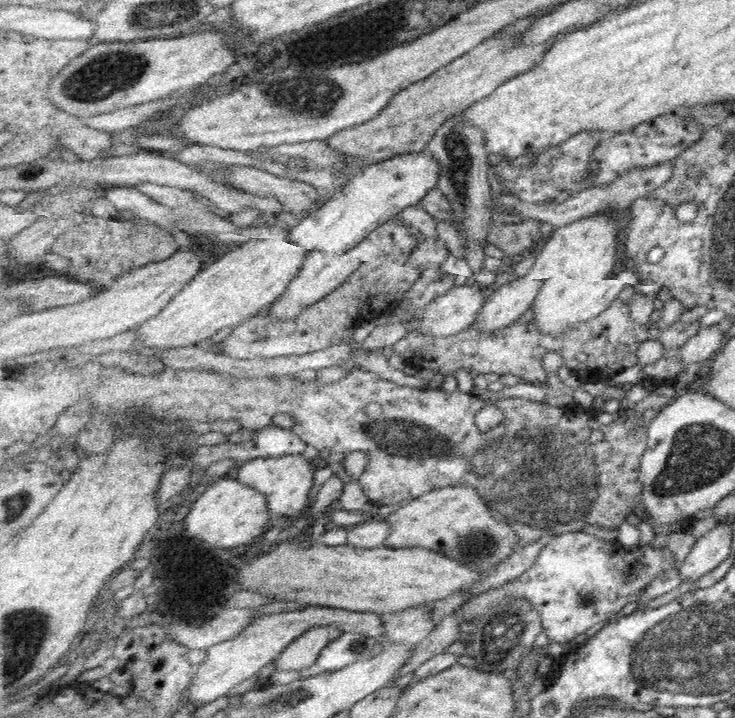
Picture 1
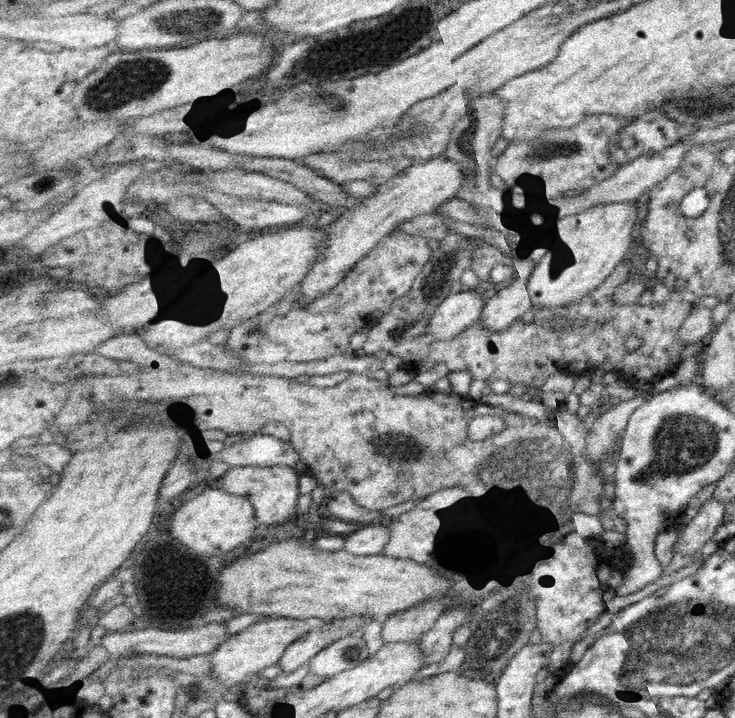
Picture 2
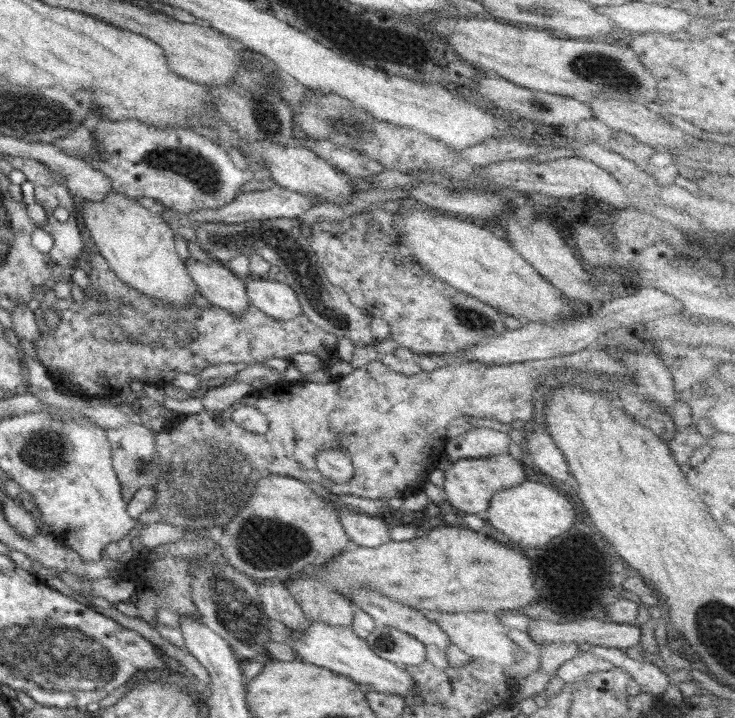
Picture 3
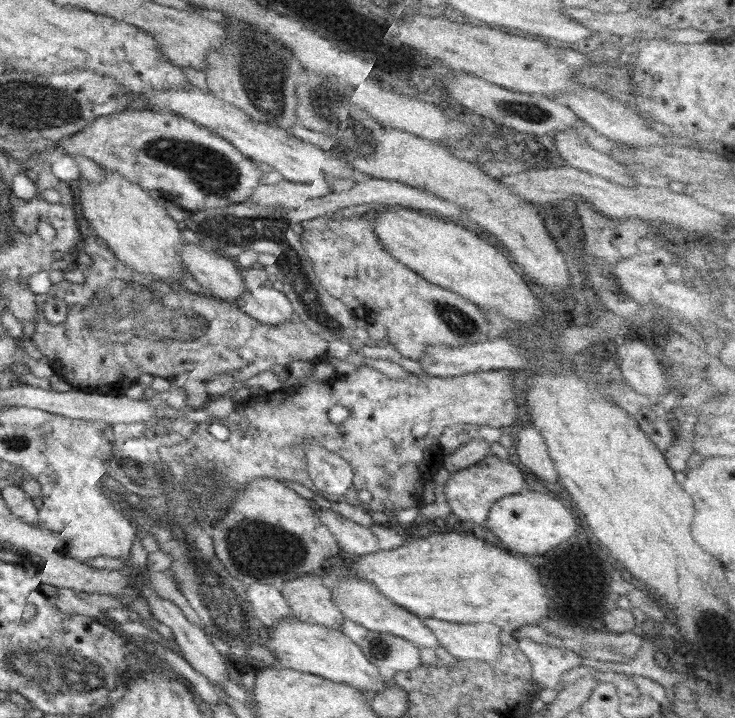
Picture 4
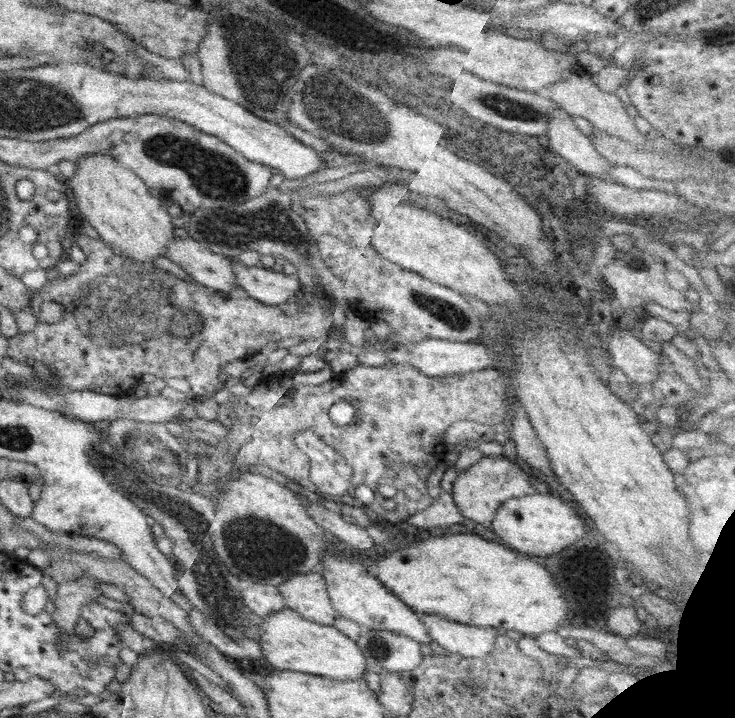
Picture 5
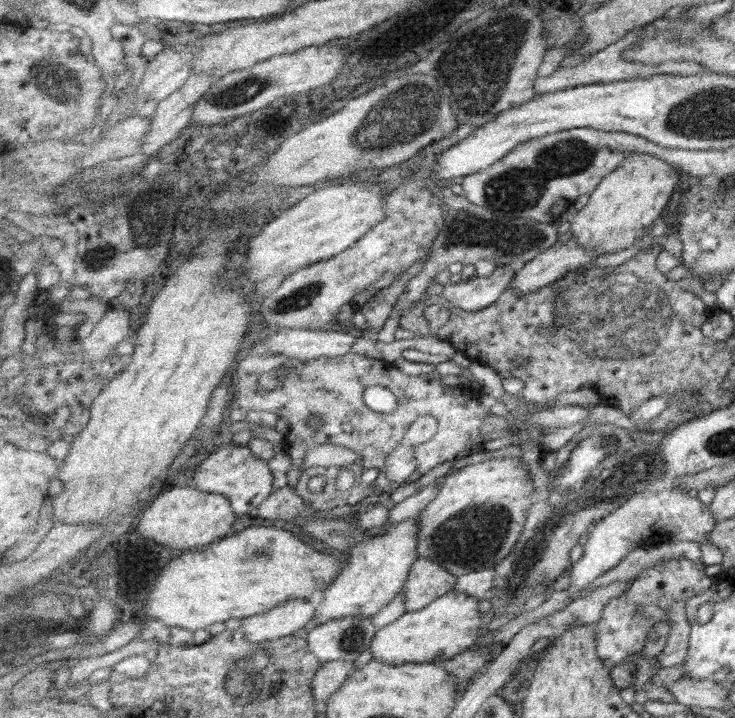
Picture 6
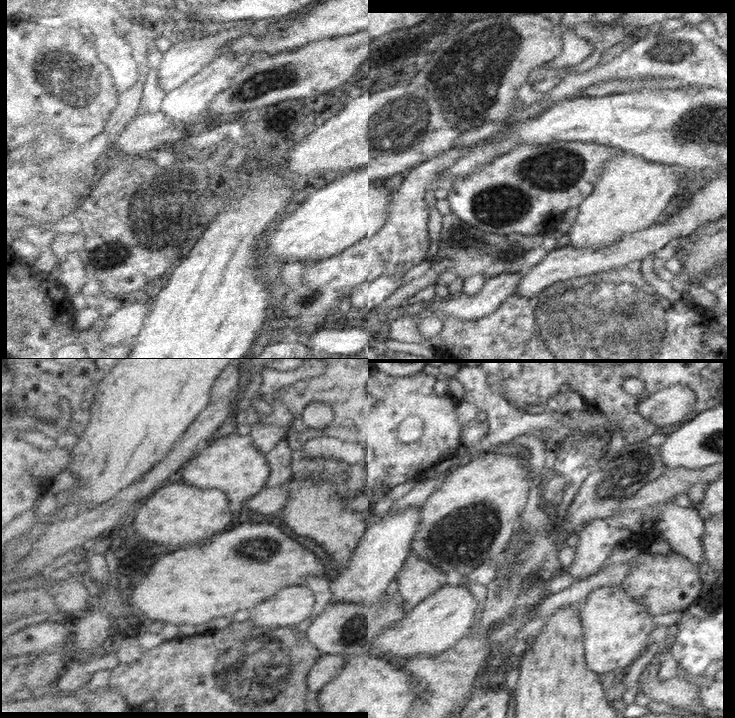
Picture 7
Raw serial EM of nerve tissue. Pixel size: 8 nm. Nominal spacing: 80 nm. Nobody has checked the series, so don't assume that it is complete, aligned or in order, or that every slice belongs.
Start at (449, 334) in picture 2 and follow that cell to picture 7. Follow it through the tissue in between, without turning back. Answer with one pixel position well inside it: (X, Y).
(470, 307)

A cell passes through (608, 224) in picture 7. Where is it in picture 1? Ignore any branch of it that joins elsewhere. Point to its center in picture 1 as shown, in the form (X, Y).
(580, 259)

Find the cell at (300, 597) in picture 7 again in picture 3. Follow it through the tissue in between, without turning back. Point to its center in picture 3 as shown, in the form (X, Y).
(480, 635)

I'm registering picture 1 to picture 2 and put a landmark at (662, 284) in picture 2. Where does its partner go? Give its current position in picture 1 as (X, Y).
(677, 294)

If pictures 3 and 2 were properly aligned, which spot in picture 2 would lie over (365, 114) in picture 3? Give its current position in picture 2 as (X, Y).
(373, 123)

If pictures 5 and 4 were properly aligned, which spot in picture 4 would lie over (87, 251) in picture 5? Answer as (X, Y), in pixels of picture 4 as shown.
(88, 252)

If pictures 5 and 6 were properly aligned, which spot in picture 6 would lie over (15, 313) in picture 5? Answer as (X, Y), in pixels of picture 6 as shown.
(723, 322)

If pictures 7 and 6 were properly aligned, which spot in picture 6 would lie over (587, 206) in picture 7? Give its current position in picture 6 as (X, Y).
(595, 193)

